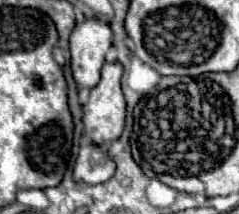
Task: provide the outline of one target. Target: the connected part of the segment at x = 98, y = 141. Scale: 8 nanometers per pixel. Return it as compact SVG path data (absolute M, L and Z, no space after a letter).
M118 62L104 64L102 80L90 90L84 106L84 134L96 146L106 146L120 138L126 118L126 102L120 90L122 66Z

